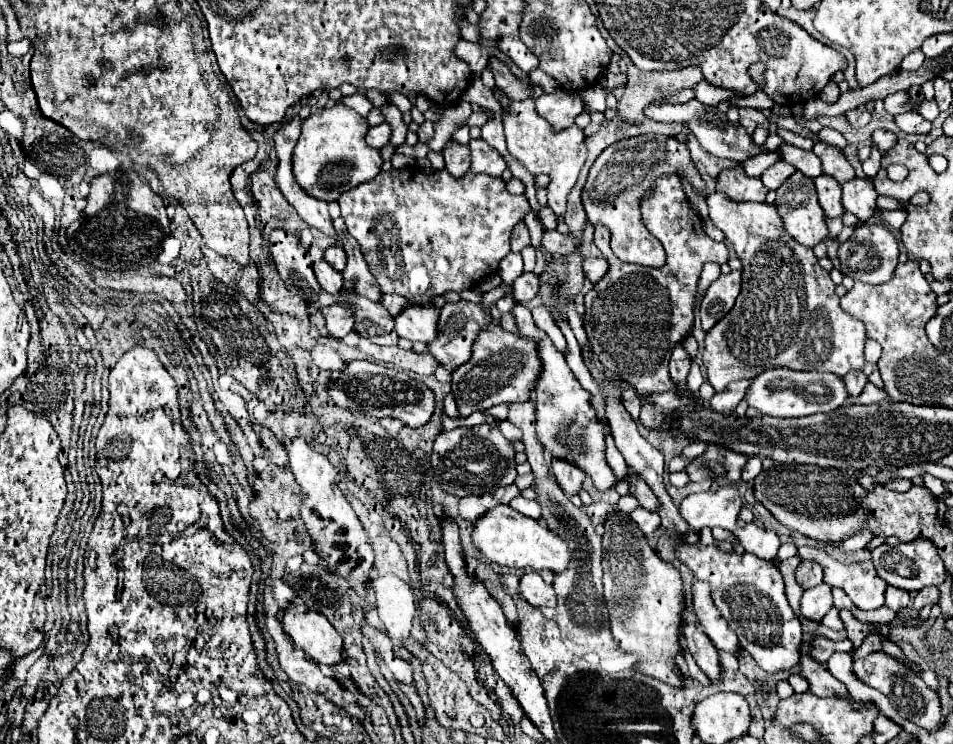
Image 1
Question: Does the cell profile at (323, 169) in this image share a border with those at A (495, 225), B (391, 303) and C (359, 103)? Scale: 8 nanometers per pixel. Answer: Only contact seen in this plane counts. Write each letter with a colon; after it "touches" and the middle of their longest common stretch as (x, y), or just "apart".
A: touches (358, 185)
B: apart
C: touches (352, 109)

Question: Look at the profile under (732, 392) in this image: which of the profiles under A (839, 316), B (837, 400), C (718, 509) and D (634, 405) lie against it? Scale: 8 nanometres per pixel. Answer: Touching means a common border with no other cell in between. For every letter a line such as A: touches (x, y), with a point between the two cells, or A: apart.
A: touches (733, 381)
B: touches (747, 389)
C: apart
D: apart

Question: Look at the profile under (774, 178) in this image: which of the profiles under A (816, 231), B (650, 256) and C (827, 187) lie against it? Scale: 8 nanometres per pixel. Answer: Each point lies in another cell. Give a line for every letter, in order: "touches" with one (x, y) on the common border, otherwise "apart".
A: touches (784, 180)
B: apart
C: apart

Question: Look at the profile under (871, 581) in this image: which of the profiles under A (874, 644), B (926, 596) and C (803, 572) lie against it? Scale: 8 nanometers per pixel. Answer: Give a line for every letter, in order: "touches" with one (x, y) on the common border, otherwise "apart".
A: apart
B: apart
C: touches (818, 563)

